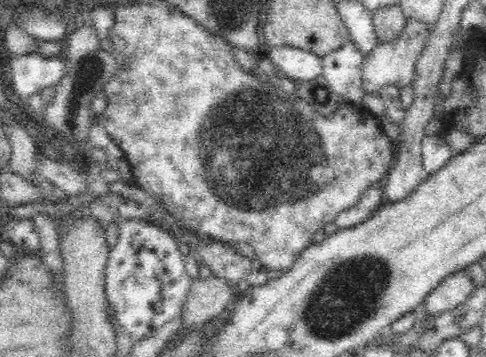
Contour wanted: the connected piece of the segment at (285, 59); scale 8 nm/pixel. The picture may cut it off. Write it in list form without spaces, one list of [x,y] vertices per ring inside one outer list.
[[[269,49],[263,55],[269,55],[275,69],[293,79],[293,81],[313,81],[317,77],[325,77],[323,57],[305,51],[305,49]]]

